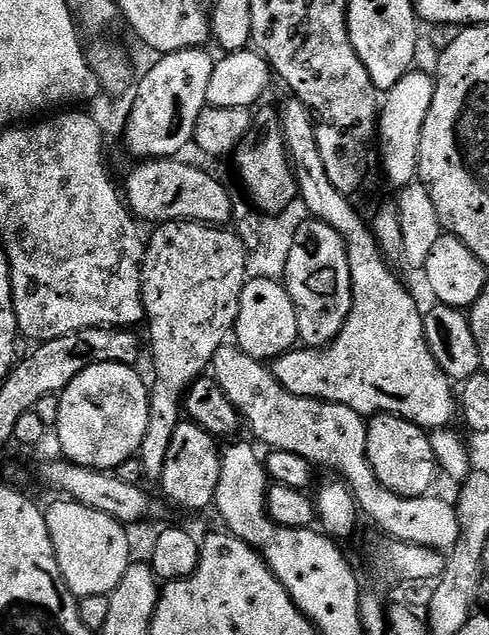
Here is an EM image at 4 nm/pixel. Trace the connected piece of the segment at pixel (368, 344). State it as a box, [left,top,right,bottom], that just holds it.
[271,96,459,430]

